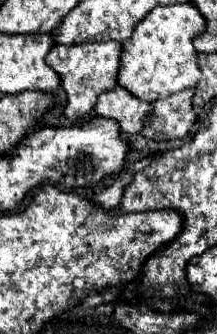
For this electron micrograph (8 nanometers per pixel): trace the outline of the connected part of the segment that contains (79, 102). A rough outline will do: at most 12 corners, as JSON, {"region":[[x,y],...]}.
{"region":[[119,42],[55,44],[47,64],[67,92],[69,120],[93,114],[117,86]]}

